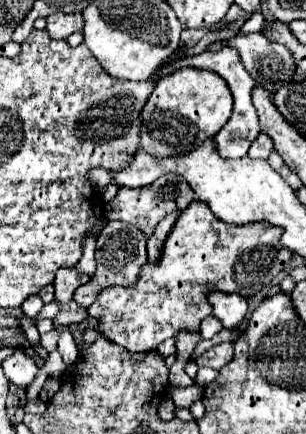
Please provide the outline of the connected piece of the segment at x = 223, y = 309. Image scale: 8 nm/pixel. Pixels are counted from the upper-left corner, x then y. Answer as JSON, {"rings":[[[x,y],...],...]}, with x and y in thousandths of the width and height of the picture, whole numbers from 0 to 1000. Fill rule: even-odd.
{"rings":[[[686,673],[680,696],[699,710],[699,728],[732,747],[732,756],[778,751],[804,728],[804,687],[784,677],[739,677],[739,673]]]}

